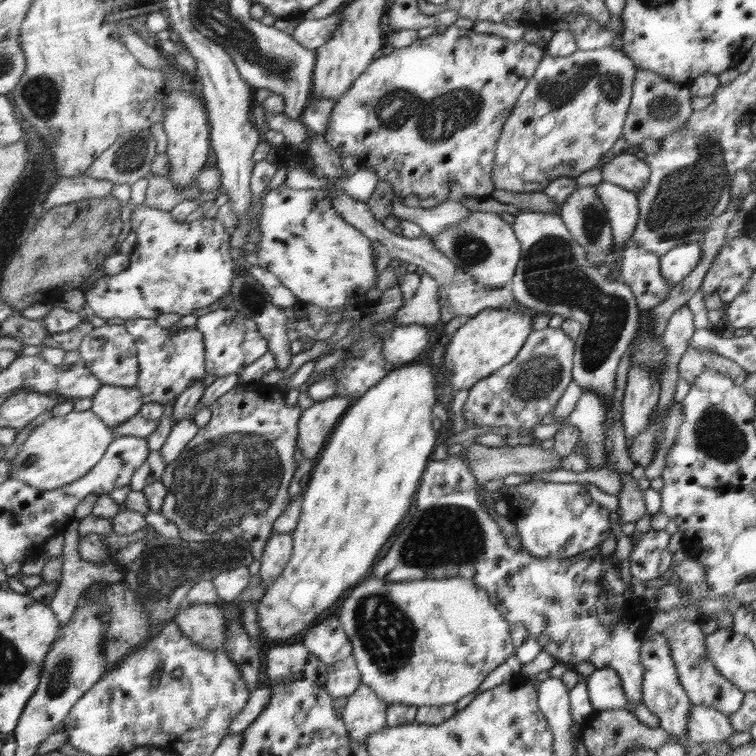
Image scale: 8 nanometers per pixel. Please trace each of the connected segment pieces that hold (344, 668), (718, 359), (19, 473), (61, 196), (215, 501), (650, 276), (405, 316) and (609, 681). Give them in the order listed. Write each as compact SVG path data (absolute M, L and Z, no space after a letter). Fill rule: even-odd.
M352 656L329 665L327 679L323 685L332 698L350 696L361 685L361 674Z
M688 347L677 366L679 378L692 386L705 370L715 370L728 375L738 386L742 385L748 376L747 370L736 364L730 358L720 356L711 350Z
M93 409L72 411L65 417L51 416L36 427L12 462L14 478L24 480L42 490L54 490L71 485L86 477L104 458L108 446L115 441L111 427Z
M87 174L74 178L62 177L50 190L48 200L44 203L44 213L88 198L104 198L112 193L112 187L112 181L98 180Z
M237 382L226 394L211 405L211 419L199 428L194 439L182 450L180 458L167 464L161 482L166 490L165 502L159 512L179 528L179 537L188 542L222 540L230 536L232 542L248 548L254 559L261 557L275 520L290 504L288 485L296 470L296 438L299 438L300 408L284 402L286 392L275 385L244 386Z
M628 241L623 249L618 280L631 288L640 311L650 312L666 298L666 294L670 296L678 291L678 285L663 277L659 254L647 251L633 241Z
M424 273L418 292L395 312L391 320L392 328L409 324L429 326L442 319L442 304L440 303L442 295L438 285L434 278L428 273Z
M598 668L585 679L591 705L595 712L624 708L630 711L631 704L625 695L623 682L612 668Z

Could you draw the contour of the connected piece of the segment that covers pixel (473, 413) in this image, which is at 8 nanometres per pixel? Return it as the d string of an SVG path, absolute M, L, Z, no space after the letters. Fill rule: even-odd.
M545 327L538 331L532 331L527 340L524 341L523 348L519 350L519 354L514 361L510 361L506 366L503 366L502 369L496 370L496 372L492 373L491 376L482 378L476 385L469 389L469 395L467 396L466 402L463 406L463 415L466 421L466 427L471 428L474 427L475 424L478 424L480 426L491 426L492 428L496 428L496 426L508 426L510 428L514 428L514 430L520 430L520 428L523 430L530 430L535 424L540 422L540 419L545 414L551 412L560 396L562 396L562 393L565 393L566 387L570 384L570 380L572 380L573 377L570 376L570 370L572 370L572 354L575 354L574 342L572 342L572 338L568 334L564 334L563 328Z

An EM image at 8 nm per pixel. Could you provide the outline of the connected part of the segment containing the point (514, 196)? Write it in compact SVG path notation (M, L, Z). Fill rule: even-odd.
M498 190L492 194L492 199L506 203L512 211L532 211L532 212L559 212L559 206L555 205L549 196L544 192L512 192L508 190Z

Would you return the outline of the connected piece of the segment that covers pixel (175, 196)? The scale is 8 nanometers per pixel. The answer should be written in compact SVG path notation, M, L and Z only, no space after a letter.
M158 175L148 176L145 202L148 207L171 211L174 206L183 200L192 200L194 194L188 192L190 188L175 188L166 177Z

